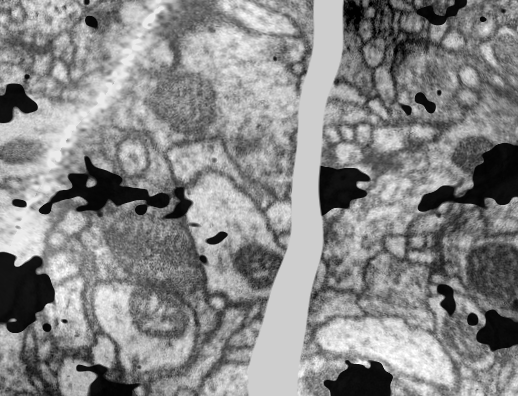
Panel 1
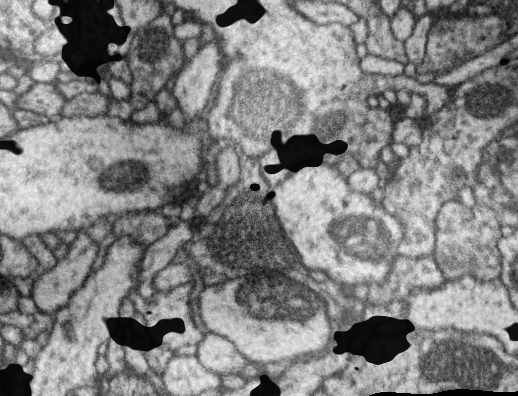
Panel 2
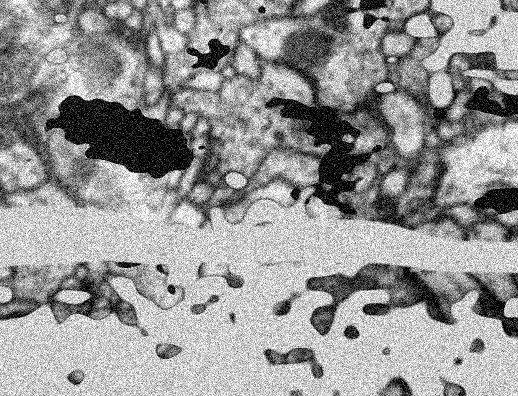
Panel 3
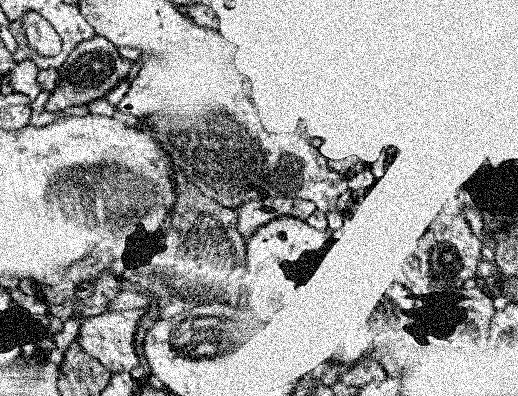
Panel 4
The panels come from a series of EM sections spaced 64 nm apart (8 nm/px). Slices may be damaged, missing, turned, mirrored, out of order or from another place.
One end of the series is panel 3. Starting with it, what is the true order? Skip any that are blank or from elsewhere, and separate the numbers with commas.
3, 1, 2, 4

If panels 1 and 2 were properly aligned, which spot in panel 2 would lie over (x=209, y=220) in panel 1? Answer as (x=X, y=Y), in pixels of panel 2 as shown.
(x=291, y=202)

